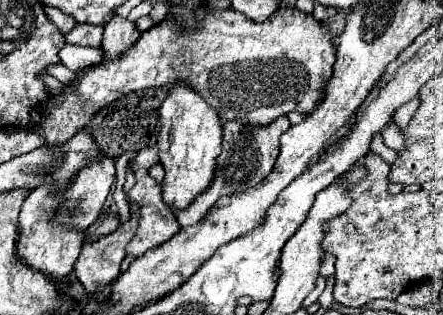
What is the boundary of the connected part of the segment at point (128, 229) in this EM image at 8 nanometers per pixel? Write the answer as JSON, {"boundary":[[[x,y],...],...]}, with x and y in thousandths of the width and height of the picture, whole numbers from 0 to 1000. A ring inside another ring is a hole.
{"boundary":[[[302,651],[302,670],[293,670],[293,695],[275,708],[257,740],[212,771],[185,778],[185,803],[167,841],[167,867],[199,930],[230,930],[230,943],[244,937],[244,898],[271,873],[271,835],[284,816],[284,778],[302,759],[307,733],[312,651]]]}

